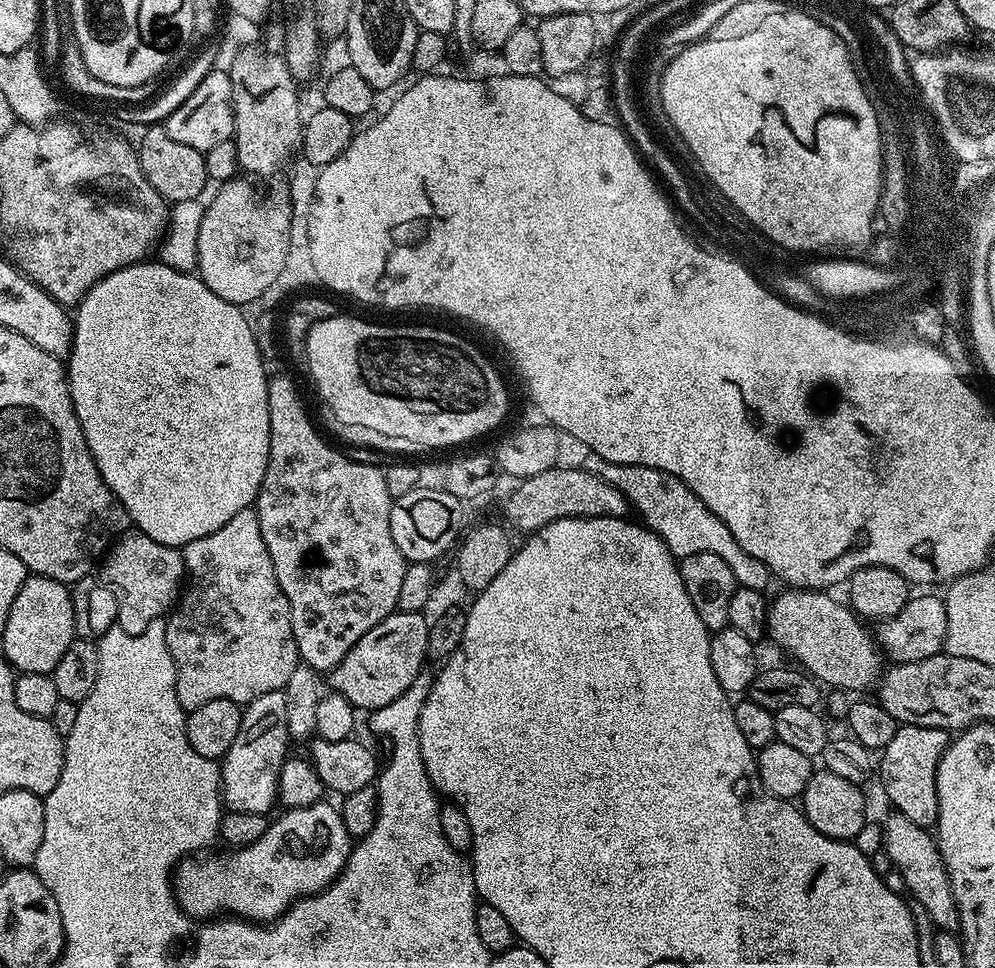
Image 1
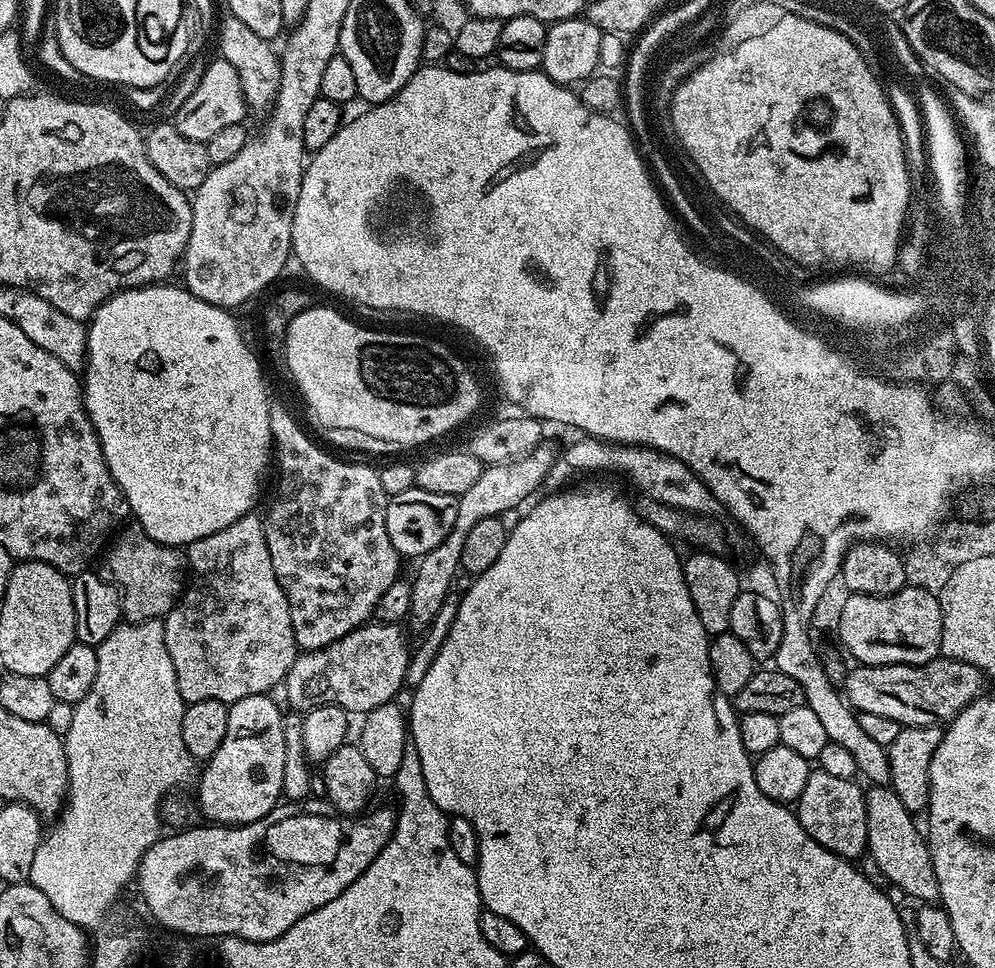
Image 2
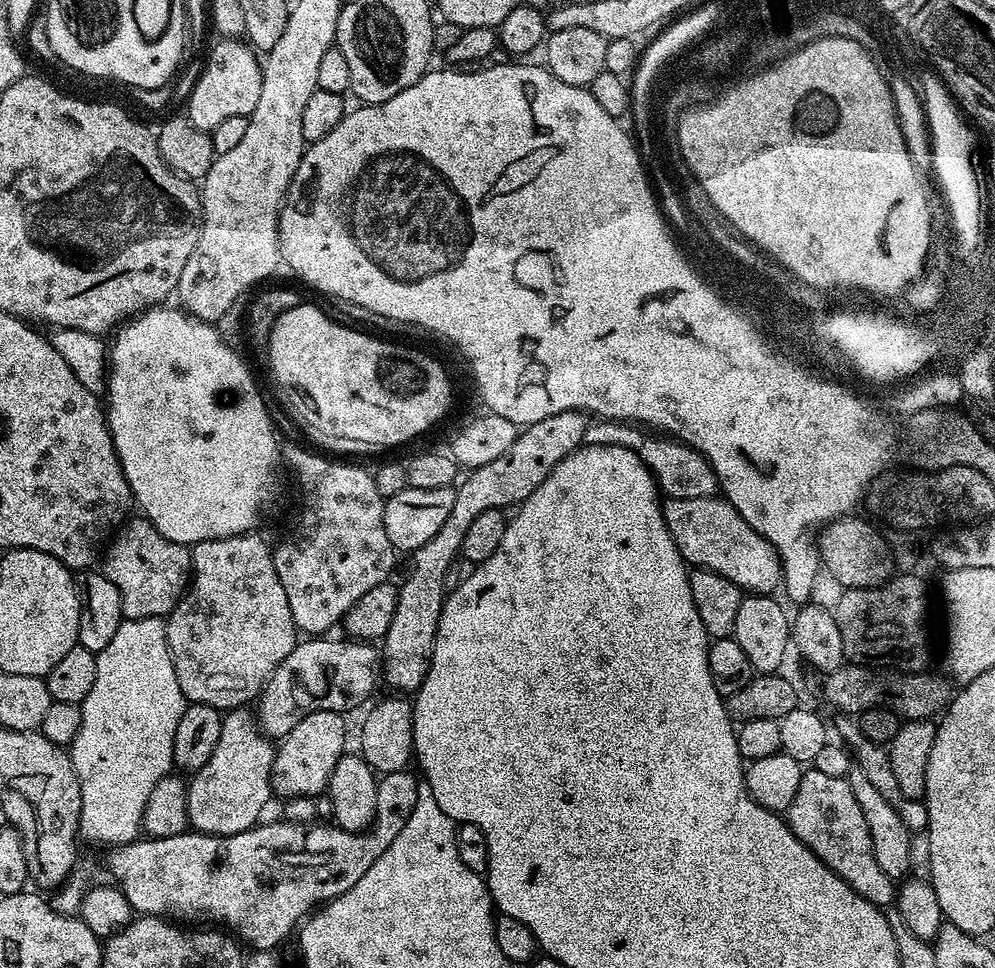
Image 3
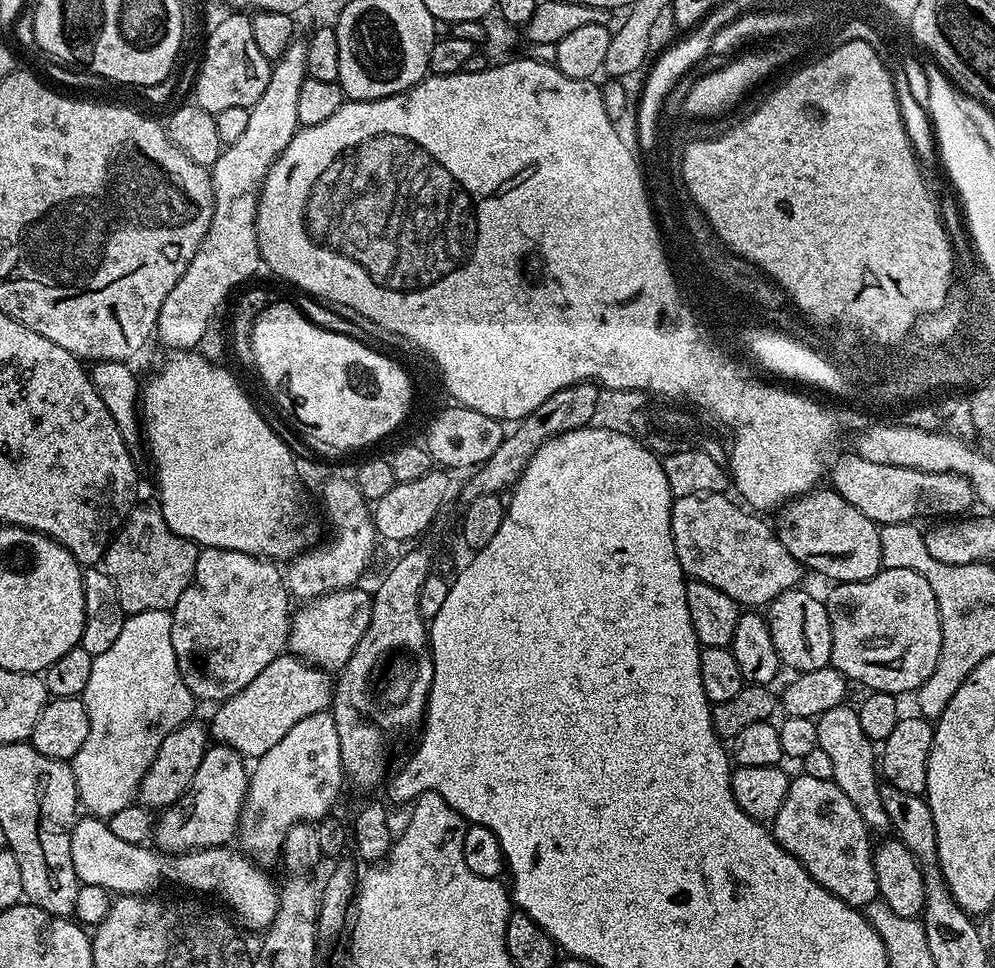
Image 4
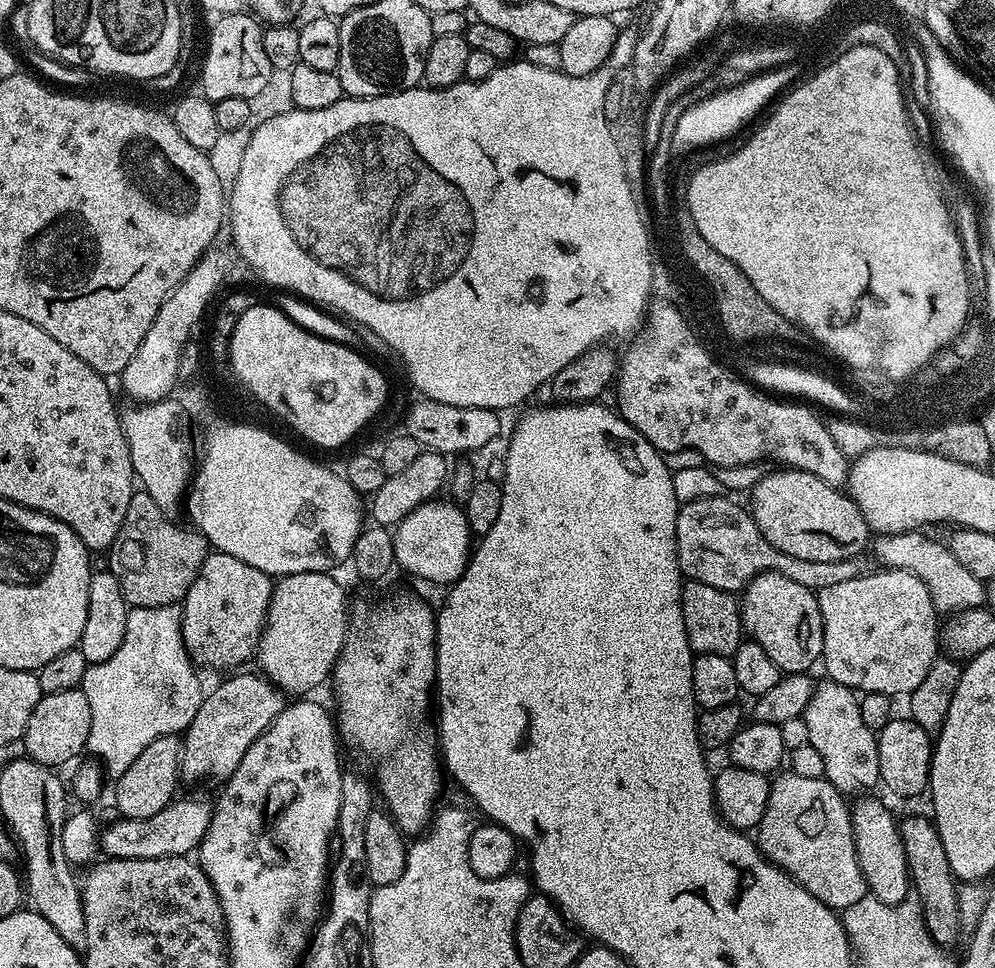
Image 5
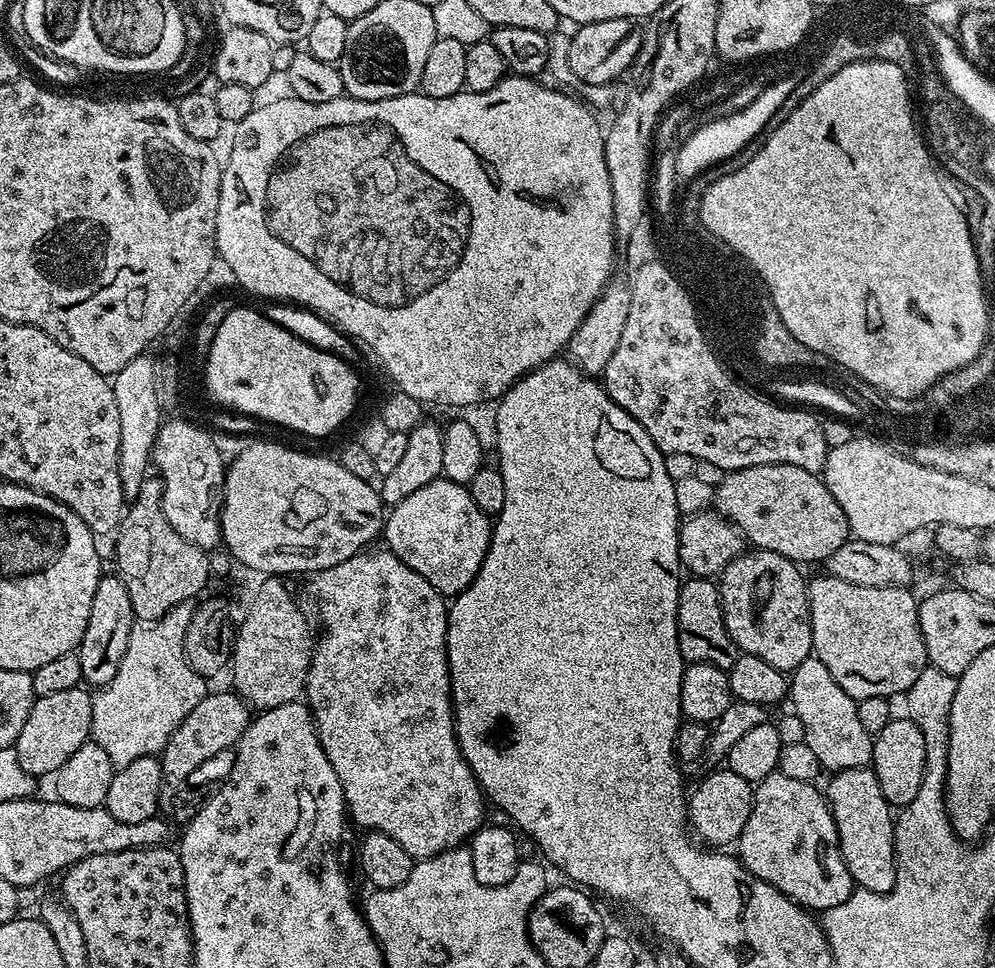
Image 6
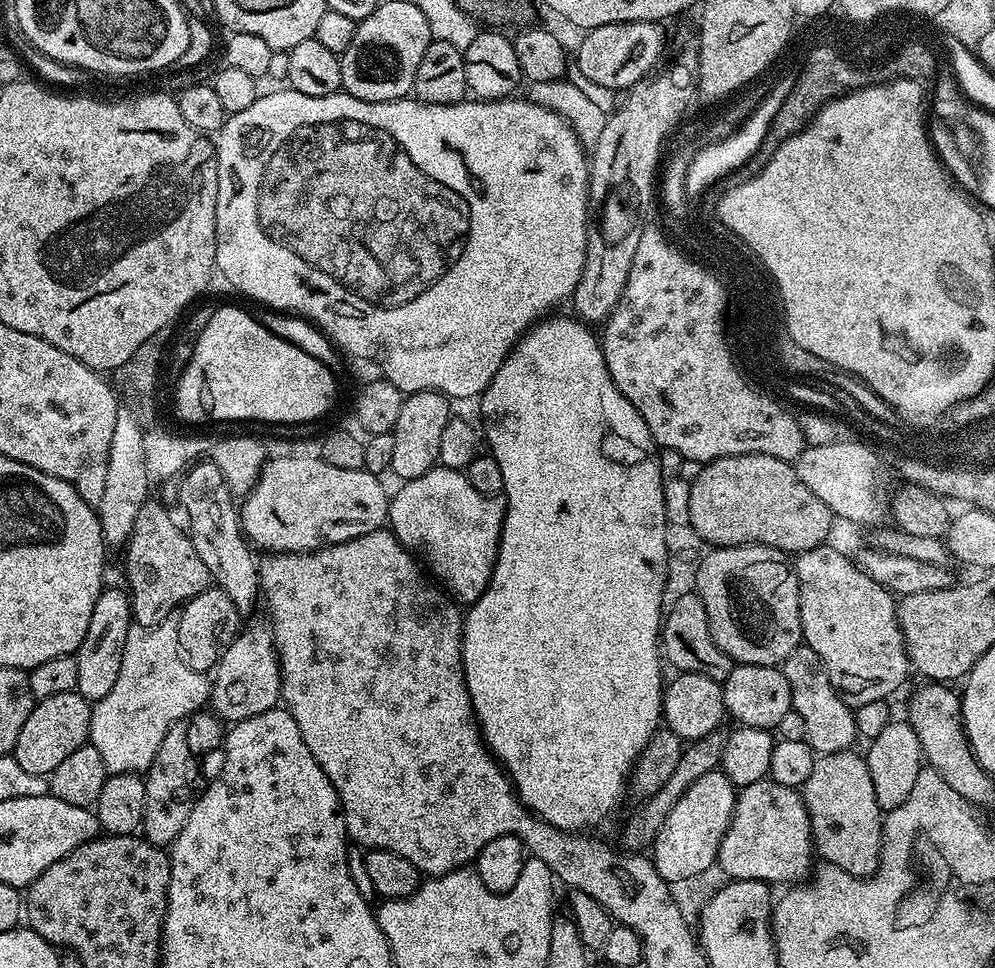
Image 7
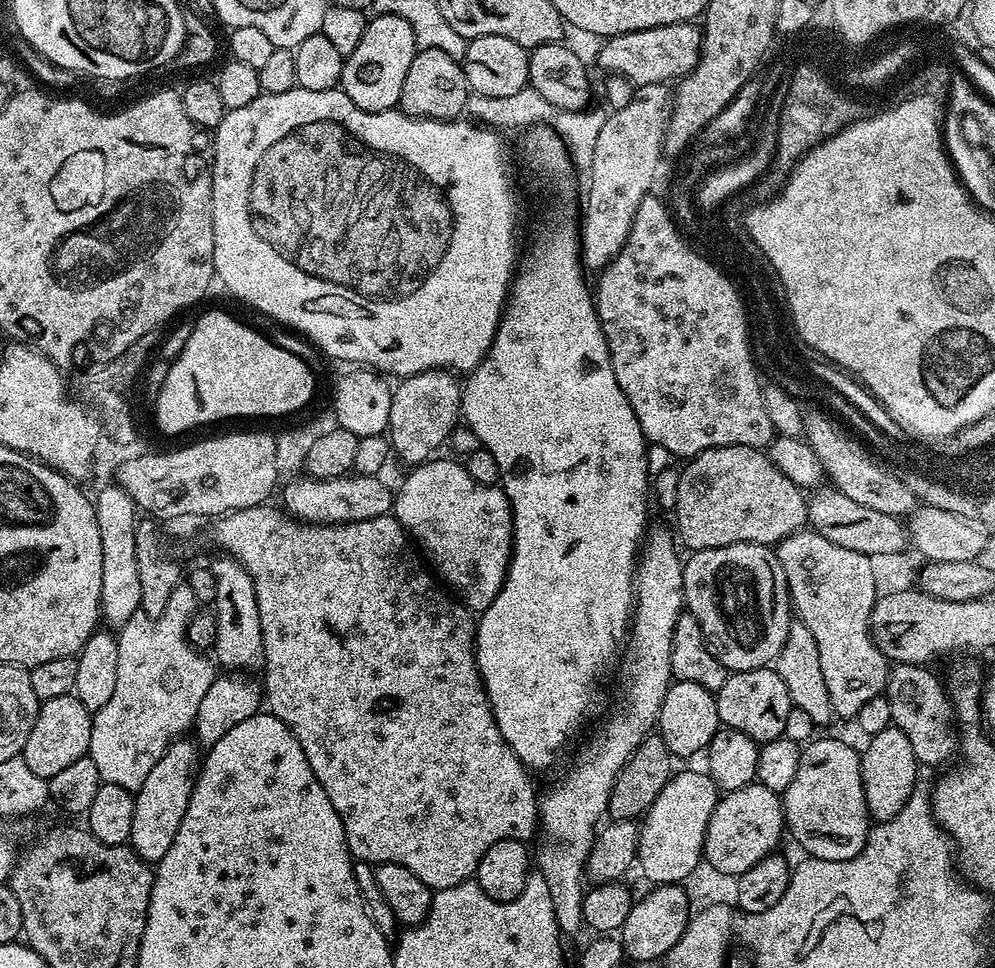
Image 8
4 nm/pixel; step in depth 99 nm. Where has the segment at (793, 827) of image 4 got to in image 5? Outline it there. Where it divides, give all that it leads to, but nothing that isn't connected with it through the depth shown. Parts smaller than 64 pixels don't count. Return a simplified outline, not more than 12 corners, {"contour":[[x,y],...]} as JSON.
{"contour":[[771,781],[761,854],[818,902],[869,895],[845,793]]}

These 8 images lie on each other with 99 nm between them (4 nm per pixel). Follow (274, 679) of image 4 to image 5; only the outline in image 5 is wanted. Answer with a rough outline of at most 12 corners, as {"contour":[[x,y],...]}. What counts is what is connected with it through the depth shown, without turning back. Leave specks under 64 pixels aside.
{"contour":[[263,674],[229,675],[182,733],[185,781],[232,776],[286,707]]}

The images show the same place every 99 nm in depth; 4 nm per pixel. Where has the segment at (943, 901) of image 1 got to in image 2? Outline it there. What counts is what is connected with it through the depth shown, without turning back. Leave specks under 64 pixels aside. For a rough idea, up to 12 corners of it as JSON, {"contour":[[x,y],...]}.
{"contour":[[891,790],[866,802],[867,855],[916,902],[940,899],[925,833]]}

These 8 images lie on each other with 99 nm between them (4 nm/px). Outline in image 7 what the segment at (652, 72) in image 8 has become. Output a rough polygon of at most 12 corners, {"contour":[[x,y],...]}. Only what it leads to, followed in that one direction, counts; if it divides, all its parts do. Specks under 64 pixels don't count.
{"contour":[[655,20],[589,28],[576,68],[630,89],[661,63]]}

